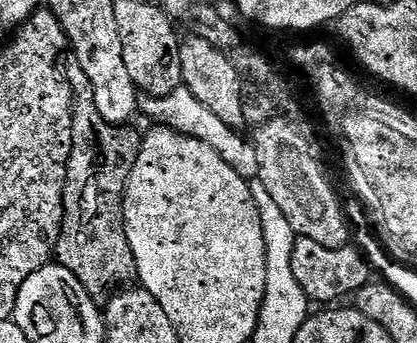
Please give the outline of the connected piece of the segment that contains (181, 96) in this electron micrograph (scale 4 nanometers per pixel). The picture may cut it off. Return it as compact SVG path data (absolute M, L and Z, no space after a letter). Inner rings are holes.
M181 86L173 93L169 93L163 97L155 97L153 95L140 94L138 110L143 111L152 119L152 124L168 127L171 131L176 131L182 135L188 135L195 140L201 140L205 144L209 144L212 149L223 160L226 161L238 175L248 181L258 178L260 173L260 162L257 161L257 153L252 142L247 142L240 136L238 130L226 125L225 121L220 120L205 107L197 97L193 97L193 93L189 93L187 87Z

